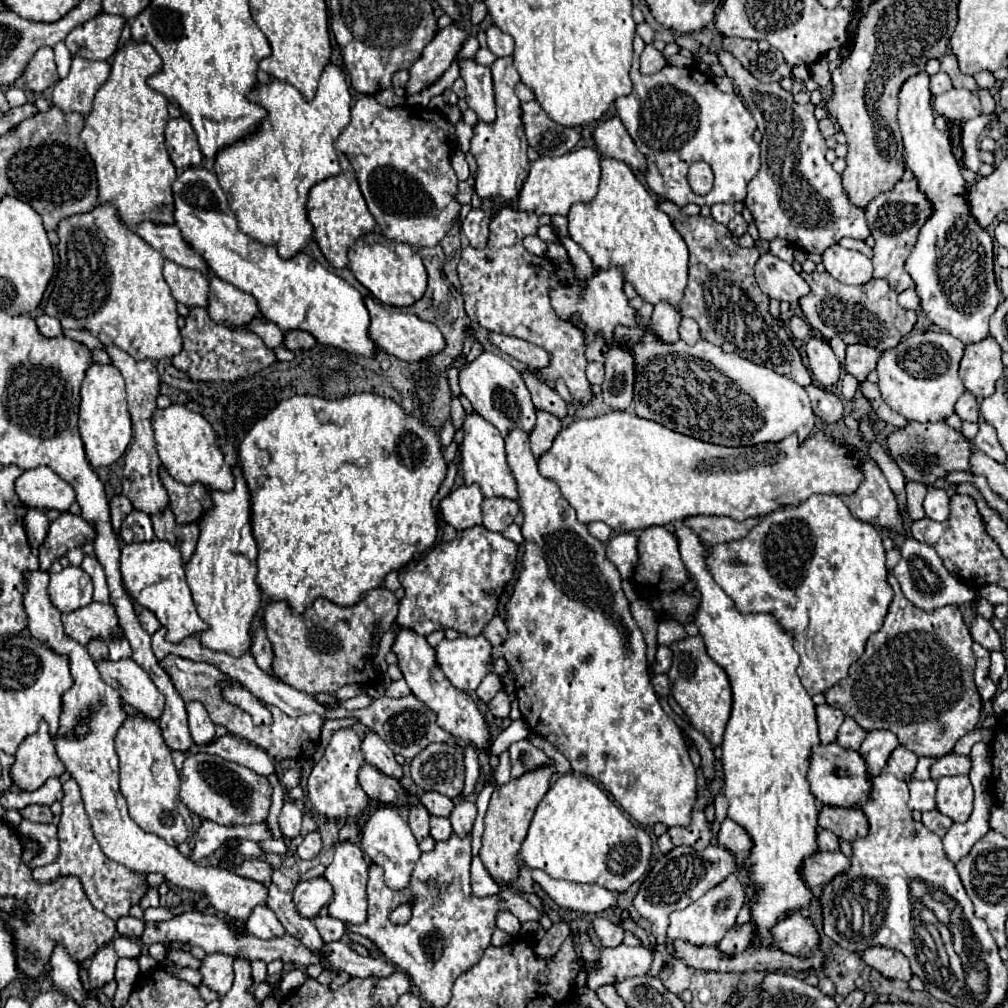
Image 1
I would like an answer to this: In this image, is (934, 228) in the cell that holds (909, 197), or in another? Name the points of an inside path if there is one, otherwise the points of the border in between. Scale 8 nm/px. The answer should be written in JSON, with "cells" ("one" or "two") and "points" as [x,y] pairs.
{"cells":"two","points":[[914,289],[914,281],[904,268],[905,261],[909,258],[917,242],[919,229],[927,222],[932,213],[931,202],[919,189],[915,179]]}

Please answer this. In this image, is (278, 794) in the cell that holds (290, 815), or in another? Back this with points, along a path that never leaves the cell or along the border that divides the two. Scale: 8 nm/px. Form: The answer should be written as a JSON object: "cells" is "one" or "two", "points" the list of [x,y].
{"cells":"two","points":[[282,836],[278,818],[281,809],[283,808],[283,805],[285,804],[285,801],[287,799]]}

